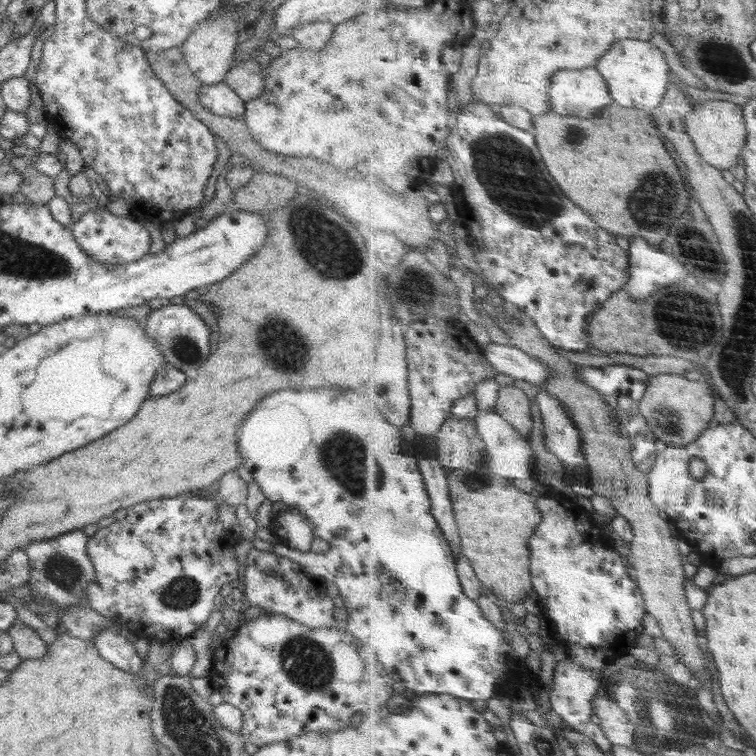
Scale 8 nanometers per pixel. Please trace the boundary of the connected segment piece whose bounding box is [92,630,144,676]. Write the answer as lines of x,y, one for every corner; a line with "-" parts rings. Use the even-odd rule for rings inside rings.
105,630
104,633
97,635
92,642
99,649
100,656
118,668
126,670
130,674
136,674
136,676
140,676
144,672
144,661
136,652
135,646
118,633

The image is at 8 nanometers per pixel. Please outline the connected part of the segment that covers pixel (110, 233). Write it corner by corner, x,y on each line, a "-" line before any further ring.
92,208
86,211
79,220
71,226
72,235
76,237
78,245
96,261
100,263
122,264
136,261
148,254
152,239
144,228
143,222
134,220
134,216
116,216
106,208

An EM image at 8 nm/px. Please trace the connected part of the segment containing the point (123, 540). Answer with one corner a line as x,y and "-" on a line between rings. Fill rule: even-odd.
182,492
182,495
176,497
163,497
140,502
128,509
128,516
124,520
118,520
110,524
108,528
100,528
94,536
88,540
88,557
92,560
96,575
93,582
86,586
86,604
102,613
104,617
116,621
118,624
128,628
138,638
150,638
151,641
158,642
178,642
184,639
190,639
194,632
210,618
212,612
216,612
220,605
222,586
224,584
235,584
238,577
238,562
235,546
240,538
236,538
230,531
226,531
218,517
218,508
220,501
217,498
201,498
196,492

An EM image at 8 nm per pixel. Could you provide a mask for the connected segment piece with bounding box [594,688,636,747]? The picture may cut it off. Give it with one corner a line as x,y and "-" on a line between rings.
604,688
600,696
594,700
596,715
601,718
601,725
605,735
612,740
613,744
622,746
634,746
634,736
636,736
636,726
630,722
626,710
618,706
616,700
612,700

